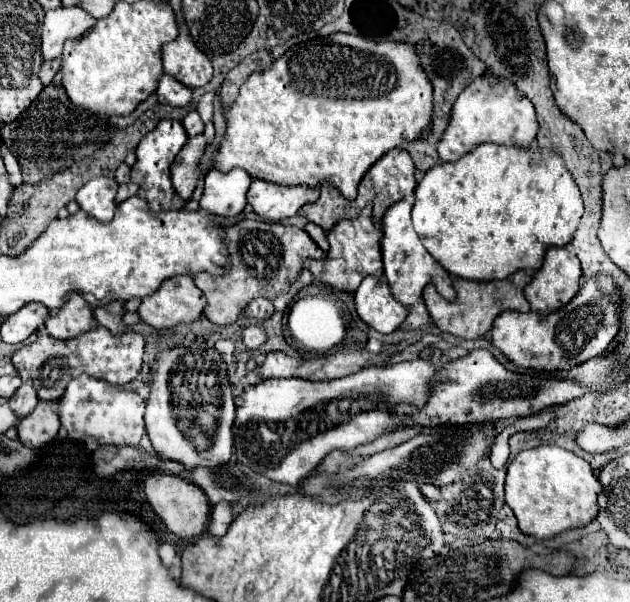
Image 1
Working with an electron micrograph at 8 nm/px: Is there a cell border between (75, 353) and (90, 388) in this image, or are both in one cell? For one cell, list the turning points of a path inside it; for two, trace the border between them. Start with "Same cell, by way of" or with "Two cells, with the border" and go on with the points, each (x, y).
Two cells, with the border (55, 405), (59, 402), (59, 399), (62, 399), (68, 384), (82, 374), (89, 374), (92, 378), (104, 380), (104, 382), (117, 387), (124, 387)

